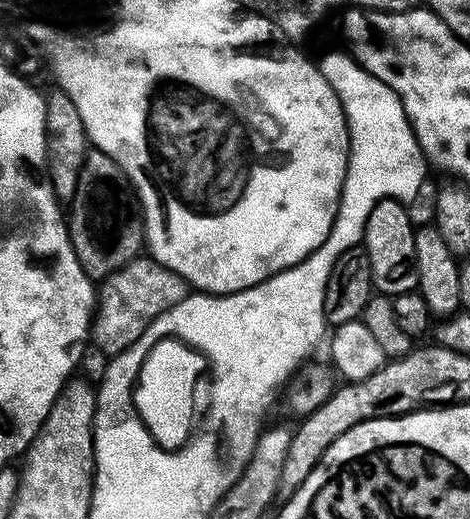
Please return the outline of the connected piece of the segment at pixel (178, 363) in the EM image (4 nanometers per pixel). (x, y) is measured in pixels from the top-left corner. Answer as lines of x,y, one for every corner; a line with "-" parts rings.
176,337
164,338
161,343
163,349
163,386
159,382
151,383
150,365
145,364
139,370
139,381
136,382
134,388
135,395
135,411
139,413
139,419
146,427
150,427
150,431
157,437
157,444
160,450
174,452
187,445
192,437
191,432
191,413
195,410
195,394
193,388
199,382
199,377
204,377
205,371
208,369
208,362
202,353
194,345
180,341

